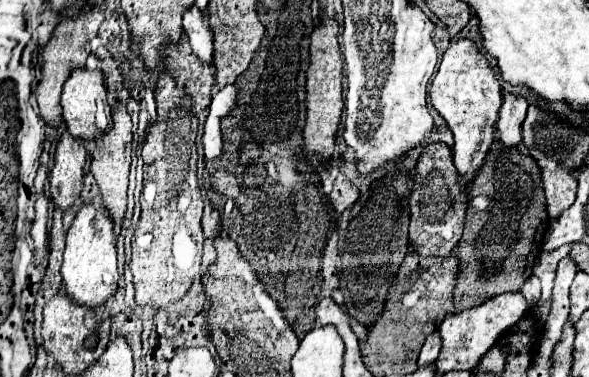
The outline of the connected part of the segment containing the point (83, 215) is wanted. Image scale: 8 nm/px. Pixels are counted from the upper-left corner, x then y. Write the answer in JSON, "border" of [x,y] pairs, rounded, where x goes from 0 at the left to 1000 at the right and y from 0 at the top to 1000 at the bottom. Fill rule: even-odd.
{"border":[[[143,544],[129,570],[112,623],[112,666],[105,698],[105,745],[112,782],[136,814],[163,820],[177,809],[200,772],[200,714],[197,714],[197,650],[190,618],[190,581],[180,554]]]}

